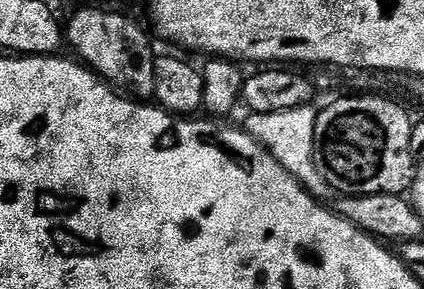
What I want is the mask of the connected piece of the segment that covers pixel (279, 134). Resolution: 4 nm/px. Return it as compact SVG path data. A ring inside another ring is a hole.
M307 106L296 109L282 110L281 113L258 113L249 115L248 124L246 123L246 131L252 135L259 144L271 152L280 165L282 165L288 173L296 177L313 196L317 198L328 198L324 196L333 195L334 189L330 187L326 178L322 174L322 170L318 170L318 162L316 161L316 118L318 112L315 107Z

